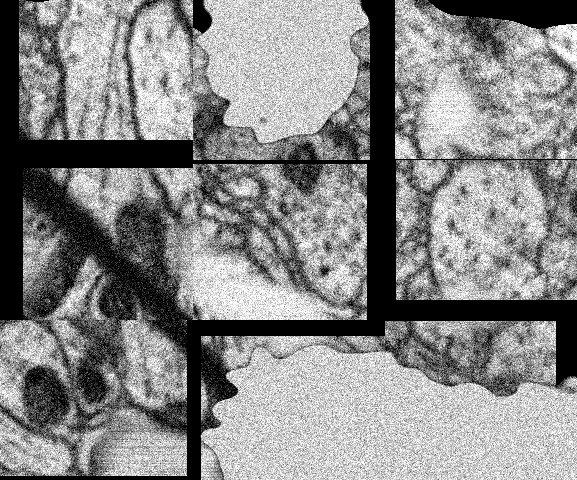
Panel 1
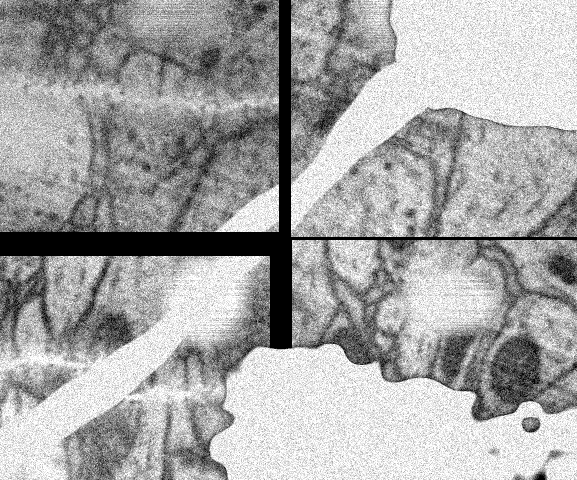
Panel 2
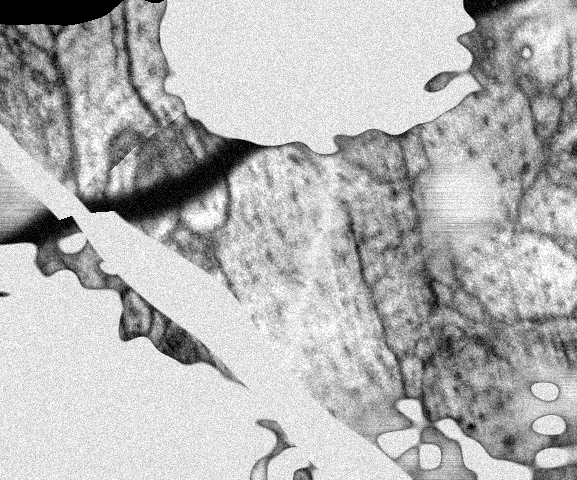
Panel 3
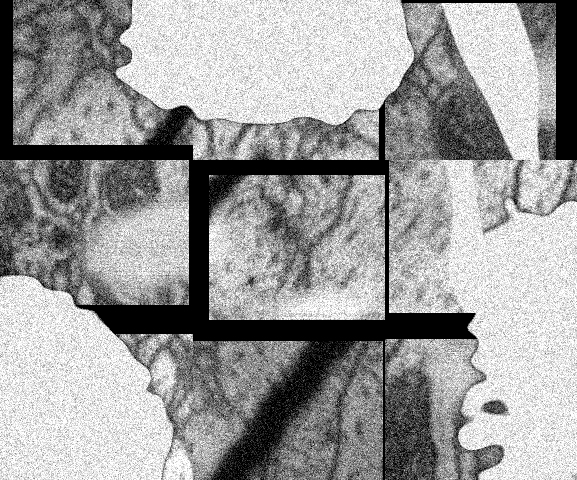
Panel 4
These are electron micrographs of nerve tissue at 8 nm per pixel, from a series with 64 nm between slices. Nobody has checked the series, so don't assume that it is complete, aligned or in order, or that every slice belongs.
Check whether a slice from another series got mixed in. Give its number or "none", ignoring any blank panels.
none

